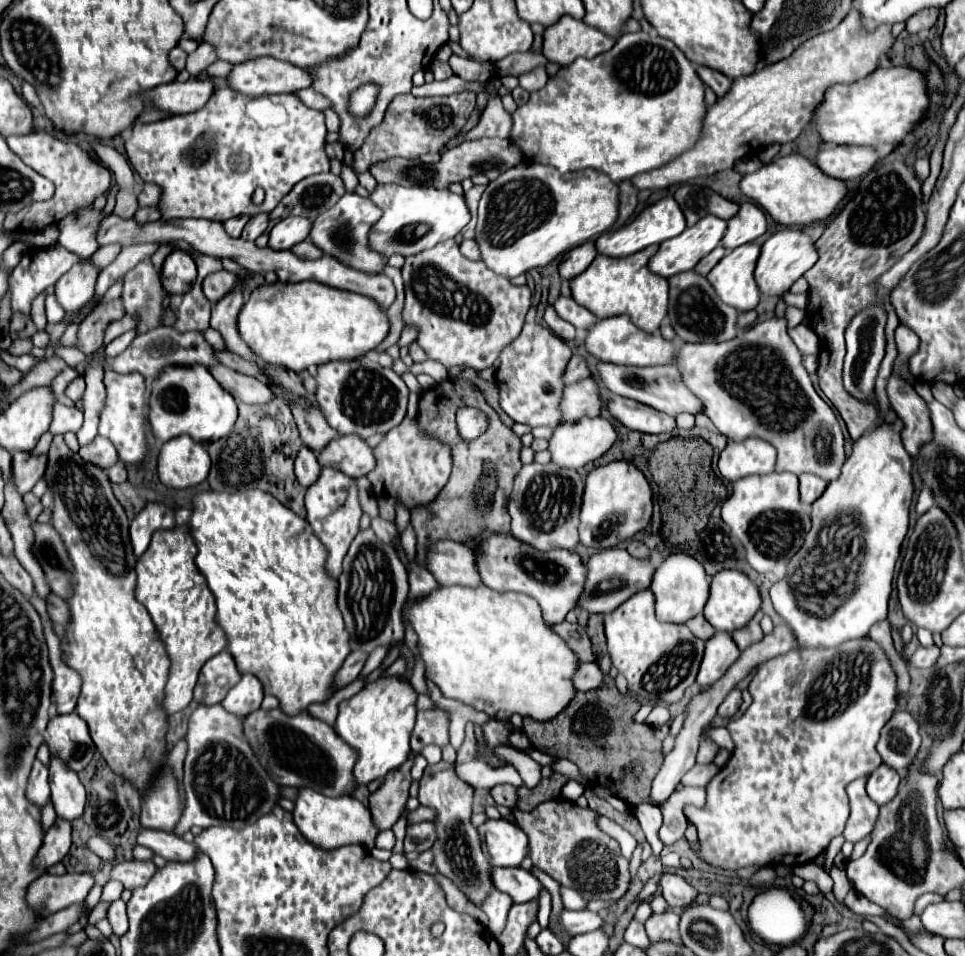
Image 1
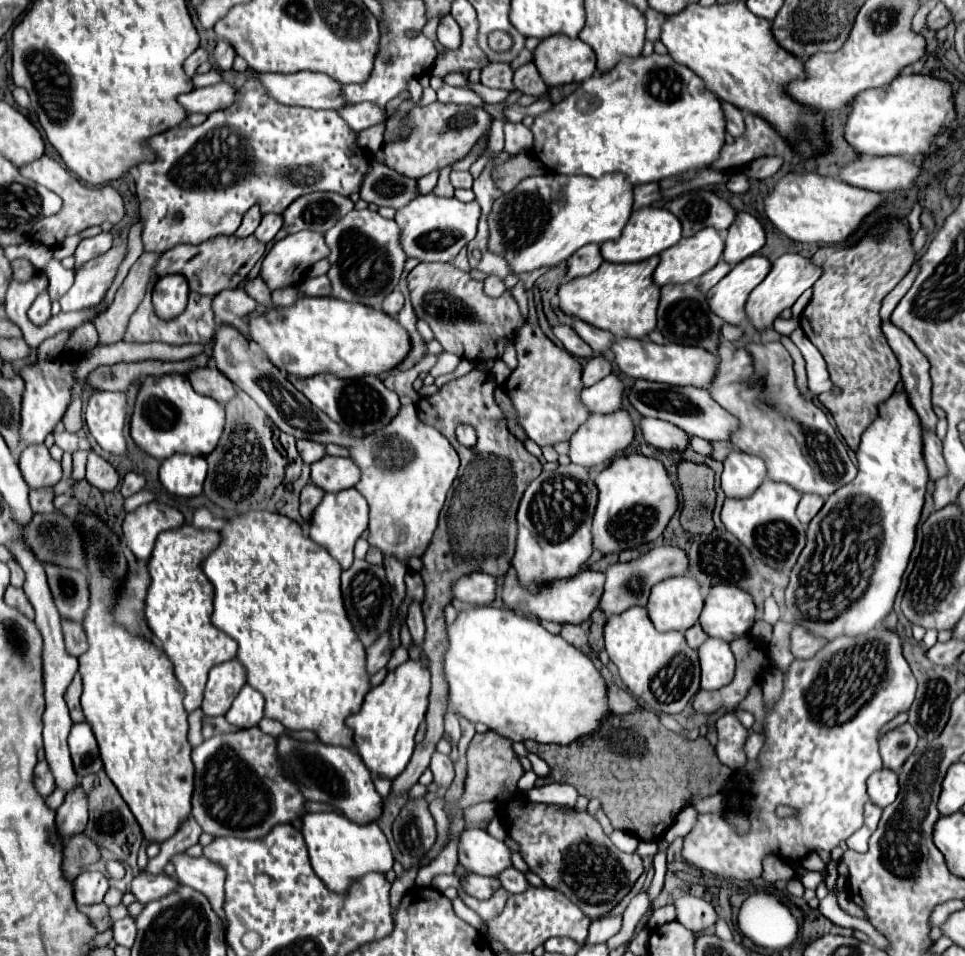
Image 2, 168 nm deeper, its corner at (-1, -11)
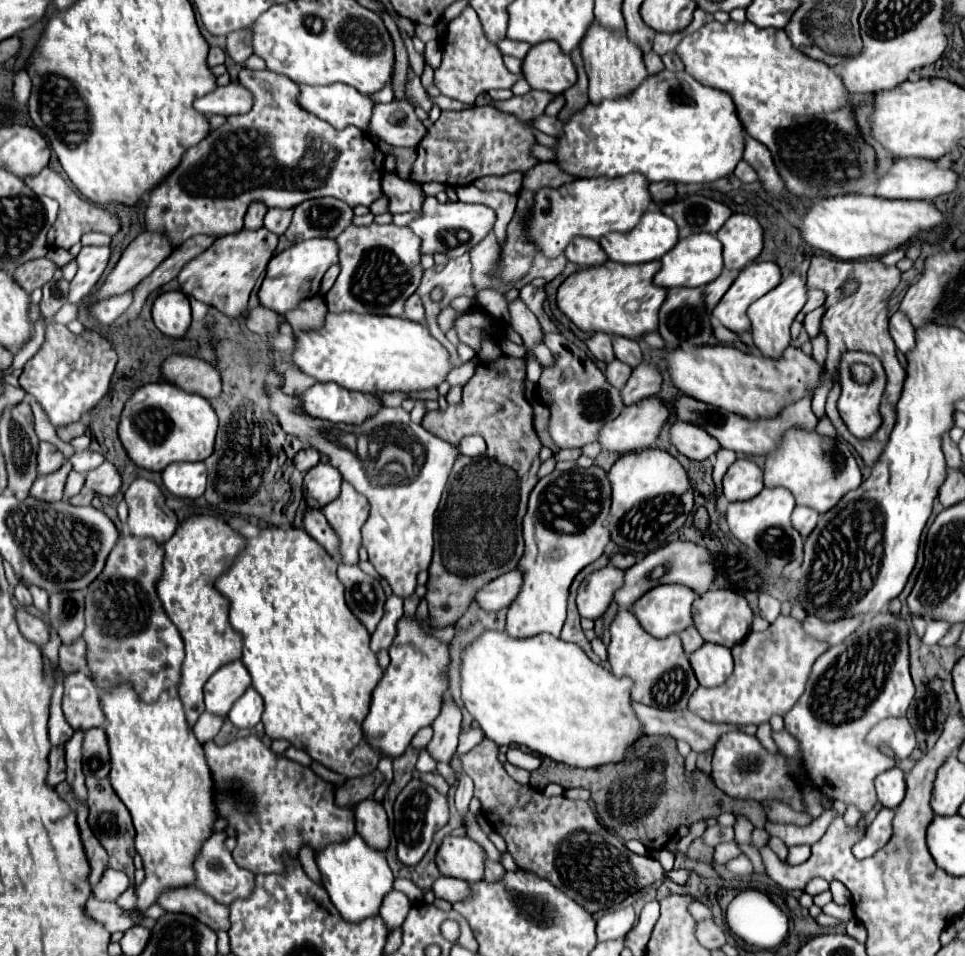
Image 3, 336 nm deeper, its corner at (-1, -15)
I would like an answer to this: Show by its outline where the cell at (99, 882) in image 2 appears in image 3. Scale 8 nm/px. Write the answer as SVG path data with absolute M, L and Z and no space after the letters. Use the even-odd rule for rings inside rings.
M105 870L101 882L93 886L93 896L99 900L117 900L127 888L129 888L129 878L125 872L119 870Z

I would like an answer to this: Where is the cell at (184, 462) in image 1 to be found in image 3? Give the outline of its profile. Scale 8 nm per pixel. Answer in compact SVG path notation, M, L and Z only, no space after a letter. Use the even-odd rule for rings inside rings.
M175 462L163 470L165 488L179 498L199 498L205 492L207 472L203 462Z

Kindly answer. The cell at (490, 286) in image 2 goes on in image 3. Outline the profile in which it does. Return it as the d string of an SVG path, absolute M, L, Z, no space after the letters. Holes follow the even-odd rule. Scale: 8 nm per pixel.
M523 300L509 304L509 312L511 312L511 326L521 334L525 348L529 348L533 344L543 344L545 332L539 324L539 318L527 308L527 304Z

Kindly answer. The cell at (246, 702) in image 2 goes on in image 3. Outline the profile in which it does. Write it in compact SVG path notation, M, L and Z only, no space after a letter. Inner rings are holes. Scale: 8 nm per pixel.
M249 686L245 694L233 704L229 720L237 728L253 728L255 724L261 722L261 714L263 714L263 698L253 686Z

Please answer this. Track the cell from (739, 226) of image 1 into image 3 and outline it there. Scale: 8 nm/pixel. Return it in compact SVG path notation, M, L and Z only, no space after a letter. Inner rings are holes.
M733 214L717 232L723 244L725 268L741 270L763 250L763 230L753 216Z

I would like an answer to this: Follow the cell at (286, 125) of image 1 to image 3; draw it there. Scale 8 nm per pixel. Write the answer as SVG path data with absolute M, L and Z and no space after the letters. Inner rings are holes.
M241 68L239 84L243 84L255 96L251 112L229 116L221 128L211 130L209 136L203 138L197 146L191 146L183 154L181 164L155 190L149 192L149 204L145 212L147 230L165 232L173 244L179 246L195 234L223 236L229 232L239 232L247 206L253 200L261 200L269 208L293 208L311 198L333 196L355 208L371 206L377 198L383 196L381 178L385 172L385 154L377 144L371 142L367 132L361 132L359 128L335 130L331 124L325 124L317 116L305 112L297 104L299 86L287 76L269 70Z

